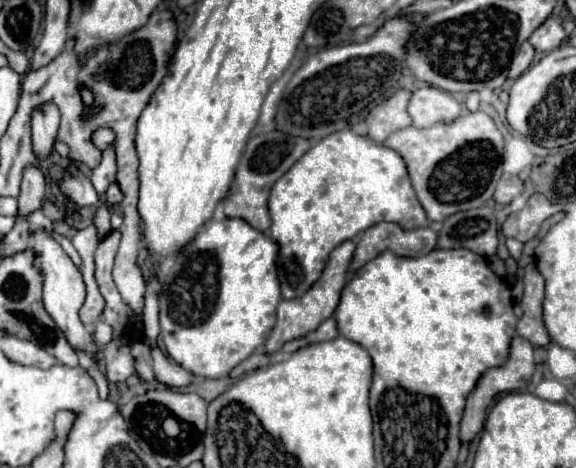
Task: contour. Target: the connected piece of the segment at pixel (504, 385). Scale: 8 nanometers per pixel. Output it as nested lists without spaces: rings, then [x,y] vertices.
[[[515,336],[513,342],[511,342],[511,354],[509,354],[509,360],[503,368],[491,368],[487,370],[475,390],[469,394],[467,398],[467,406],[465,406],[465,414],[463,414],[463,420],[461,420],[461,442],[471,442],[481,430],[483,430],[483,422],[485,422],[485,416],[487,416],[487,408],[493,404],[493,400],[505,392],[505,390],[525,390],[531,376],[533,376],[533,370],[535,370],[535,362],[533,362],[533,346],[521,338],[521,336]]]

